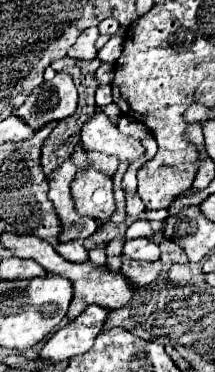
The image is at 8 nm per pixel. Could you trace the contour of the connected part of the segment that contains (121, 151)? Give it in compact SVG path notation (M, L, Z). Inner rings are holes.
M96 108L94 116L82 126L80 140L84 150L100 150L118 156L120 162L136 162L144 156L144 146L132 136L120 134L116 124L100 108Z

